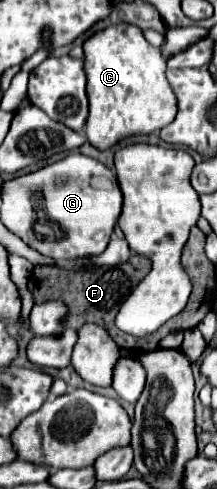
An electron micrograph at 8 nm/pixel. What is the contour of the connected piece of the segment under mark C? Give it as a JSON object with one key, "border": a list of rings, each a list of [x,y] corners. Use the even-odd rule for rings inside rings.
{"border":[[[130,23],[110,25],[84,41],[86,93],[90,115],[86,137],[96,149],[108,149],[118,139],[136,133],[158,133],[176,115],[176,97],[166,81],[166,59],[152,47],[140,27]]]}

